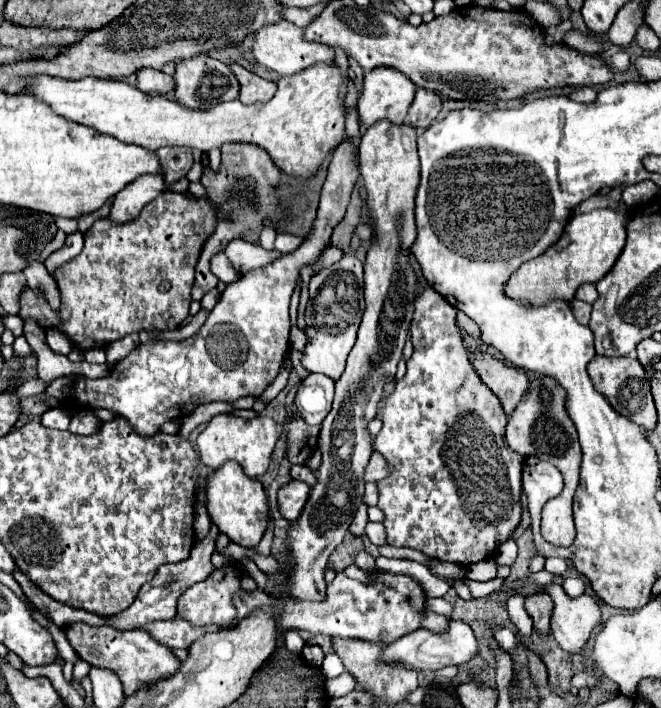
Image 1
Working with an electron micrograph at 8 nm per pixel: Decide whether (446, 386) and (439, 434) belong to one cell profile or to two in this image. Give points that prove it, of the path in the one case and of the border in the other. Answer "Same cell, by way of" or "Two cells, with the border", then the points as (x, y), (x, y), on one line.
Same cell, by way of (443, 410)

